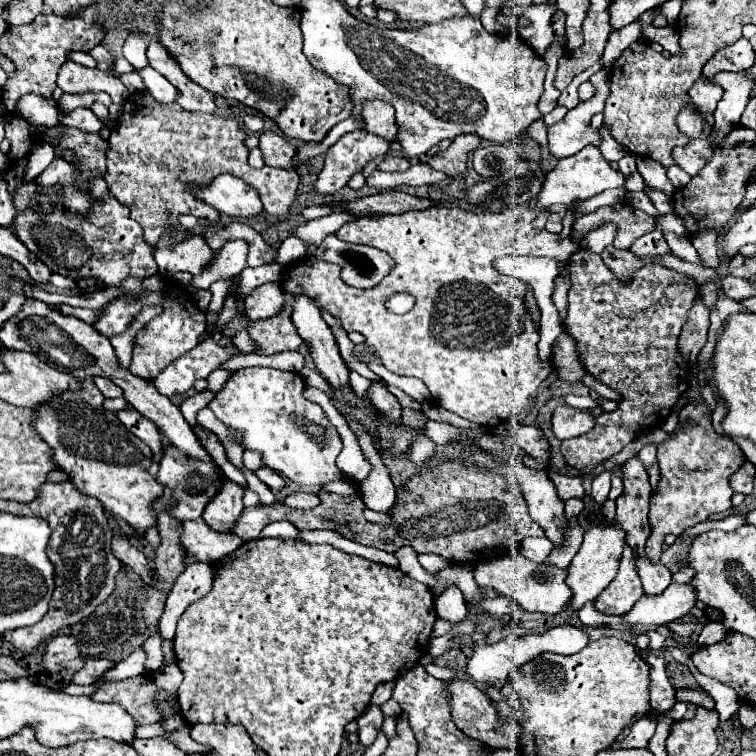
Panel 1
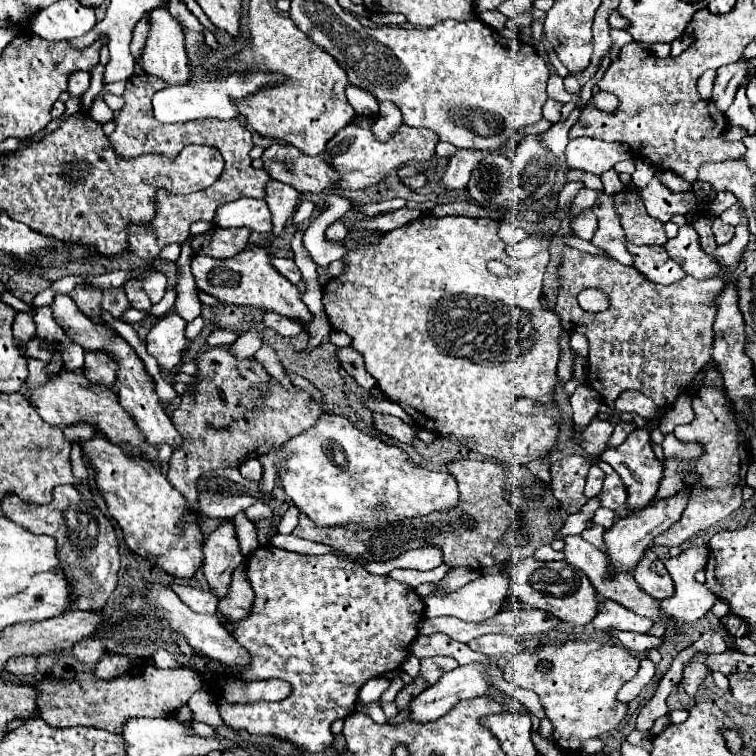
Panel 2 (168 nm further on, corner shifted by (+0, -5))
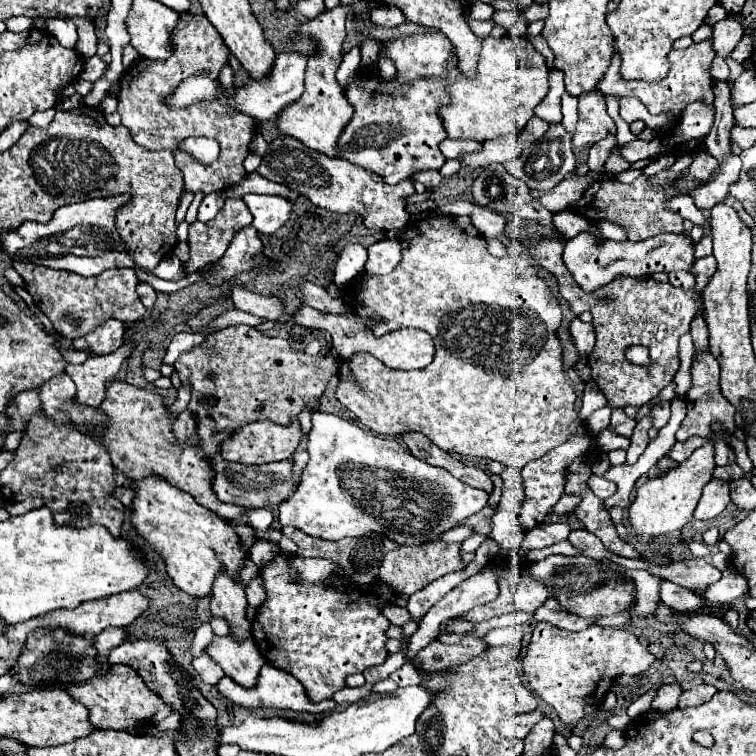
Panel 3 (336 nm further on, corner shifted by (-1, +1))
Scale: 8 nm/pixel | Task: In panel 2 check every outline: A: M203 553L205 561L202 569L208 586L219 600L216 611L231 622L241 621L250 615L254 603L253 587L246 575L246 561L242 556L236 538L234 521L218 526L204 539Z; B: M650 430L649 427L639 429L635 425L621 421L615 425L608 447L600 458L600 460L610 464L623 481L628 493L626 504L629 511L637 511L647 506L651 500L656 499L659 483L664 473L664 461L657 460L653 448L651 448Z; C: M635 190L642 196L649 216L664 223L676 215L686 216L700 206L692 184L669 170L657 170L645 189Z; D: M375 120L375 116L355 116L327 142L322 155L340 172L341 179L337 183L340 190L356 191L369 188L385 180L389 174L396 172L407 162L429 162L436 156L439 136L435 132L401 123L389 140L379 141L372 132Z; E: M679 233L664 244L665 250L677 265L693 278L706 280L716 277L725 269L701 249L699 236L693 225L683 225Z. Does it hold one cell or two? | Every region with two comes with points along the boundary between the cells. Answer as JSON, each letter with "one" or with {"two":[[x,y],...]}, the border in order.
{"A":{"two":[[244,561],[233,570],[228,593],[219,600]]},"B":{"two":[[636,429],[620,444],[608,447]]},"C":{"two":[[654,177],[658,177],[672,191],[677,193],[686,190],[691,191]]},"D":"one","E":"one"}

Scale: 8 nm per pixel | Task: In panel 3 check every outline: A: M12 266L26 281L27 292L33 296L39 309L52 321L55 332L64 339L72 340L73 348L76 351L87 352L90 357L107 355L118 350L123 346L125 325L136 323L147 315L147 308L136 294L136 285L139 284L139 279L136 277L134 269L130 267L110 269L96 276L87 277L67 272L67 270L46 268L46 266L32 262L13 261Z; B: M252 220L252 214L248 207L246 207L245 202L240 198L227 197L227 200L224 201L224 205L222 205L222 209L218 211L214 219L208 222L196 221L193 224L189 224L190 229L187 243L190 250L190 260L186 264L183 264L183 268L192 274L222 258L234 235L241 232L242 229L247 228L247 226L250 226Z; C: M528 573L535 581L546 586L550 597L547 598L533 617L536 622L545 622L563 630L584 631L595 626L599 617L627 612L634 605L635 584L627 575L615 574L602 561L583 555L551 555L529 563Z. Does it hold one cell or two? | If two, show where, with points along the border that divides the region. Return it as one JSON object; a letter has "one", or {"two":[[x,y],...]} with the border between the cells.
{"A":{"two":[[124,325],[118,319],[112,318],[73,341]]},"B":"one","C":{"two":[[550,596],[568,611],[577,615],[598,617]]}}

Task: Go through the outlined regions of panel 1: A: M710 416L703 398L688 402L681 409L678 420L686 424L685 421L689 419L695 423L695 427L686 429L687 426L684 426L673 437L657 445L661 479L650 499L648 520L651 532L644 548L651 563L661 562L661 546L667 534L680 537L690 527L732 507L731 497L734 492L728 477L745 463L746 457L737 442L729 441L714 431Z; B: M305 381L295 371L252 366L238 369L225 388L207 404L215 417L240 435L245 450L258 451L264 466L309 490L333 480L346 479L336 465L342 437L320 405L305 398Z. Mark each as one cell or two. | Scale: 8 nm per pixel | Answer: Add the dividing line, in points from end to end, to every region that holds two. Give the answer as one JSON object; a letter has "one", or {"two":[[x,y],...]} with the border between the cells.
{"A":"one","B":"one"}

